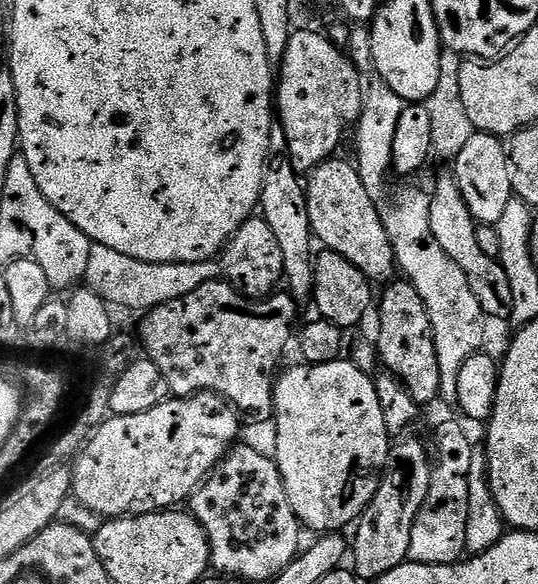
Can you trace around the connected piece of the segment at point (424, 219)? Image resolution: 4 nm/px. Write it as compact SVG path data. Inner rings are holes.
M363 23L351 25L346 55L360 75L362 90L362 110L356 119L356 157L354 163L358 170L358 178L362 178L362 186L366 186L366 194L370 194L370 202L378 210L378 218L382 218L382 226L392 243L392 253L396 259L395 267L402 271L403 279L418 290L424 303L426 314L430 318L434 346L437 350L438 369L441 375L439 399L456 404L458 398L458 374L466 358L470 358L482 348L482 326L486 317L482 306L478 306L478 298L474 298L474 290L470 290L470 282L466 282L466 274L454 263L454 258L438 246L438 238L434 238L434 230L430 230L431 195L420 188L391 188L388 176L392 172L392 154L394 152L394 133L398 127L402 110L406 101L398 98L390 86L378 74L372 57L372 33Z

